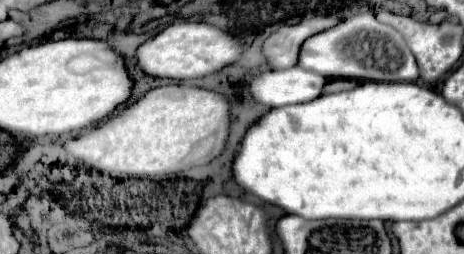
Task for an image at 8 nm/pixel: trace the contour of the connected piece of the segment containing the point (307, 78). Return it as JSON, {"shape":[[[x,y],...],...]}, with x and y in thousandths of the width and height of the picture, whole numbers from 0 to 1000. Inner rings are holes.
{"shape":[[[631,264],[606,280],[575,280],[545,311],[537,358],[550,398],[575,421],[614,421],[636,406],[662,406],[696,374],[696,343],[709,327],[705,303]]]}

